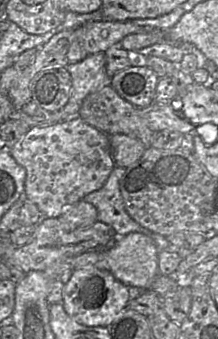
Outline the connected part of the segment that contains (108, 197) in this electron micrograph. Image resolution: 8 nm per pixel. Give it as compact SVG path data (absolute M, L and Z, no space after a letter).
M114 166L104 184L83 198L96 208L97 221L111 226L118 236L132 232L142 233L152 239L159 250L176 253L182 259L186 258L191 250L170 244L166 237L142 227L127 214L119 189L124 171L125 168Z

